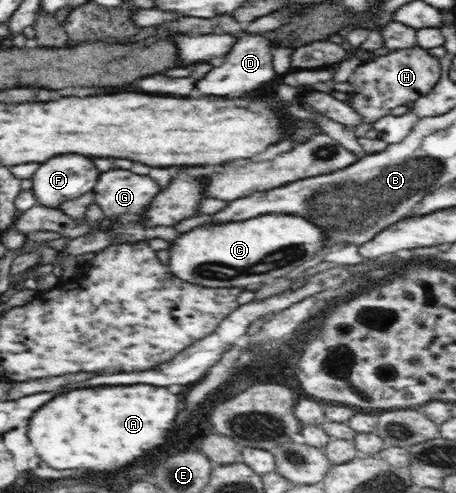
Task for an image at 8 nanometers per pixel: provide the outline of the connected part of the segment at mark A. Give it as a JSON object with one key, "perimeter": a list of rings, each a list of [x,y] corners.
{"perimeter":[[[131,384],[131,386],[93,386],[57,394],[41,406],[27,422],[27,434],[39,458],[57,470],[89,468],[93,472],[109,472],[121,468],[137,458],[151,454],[165,444],[167,432],[173,428],[177,416],[177,396],[163,386]]]}

